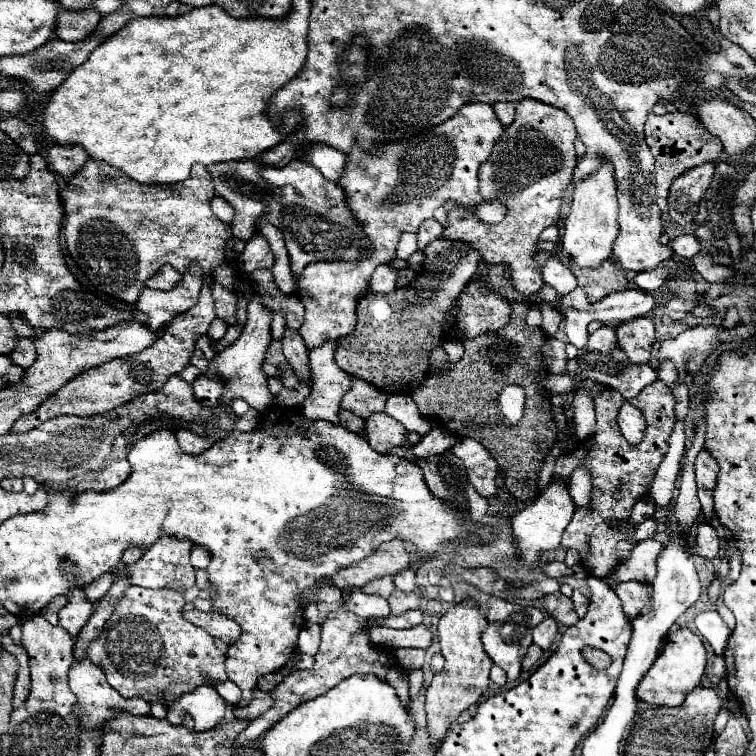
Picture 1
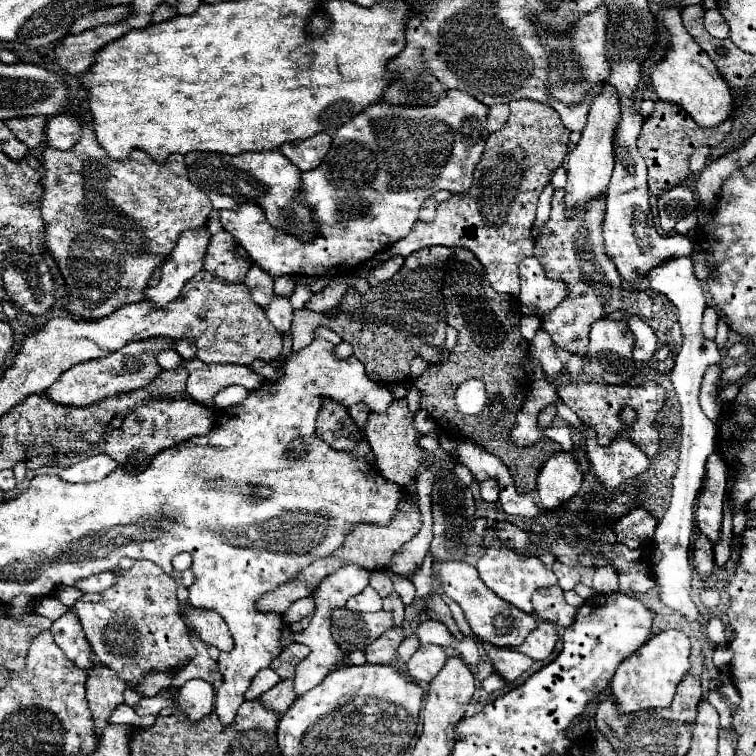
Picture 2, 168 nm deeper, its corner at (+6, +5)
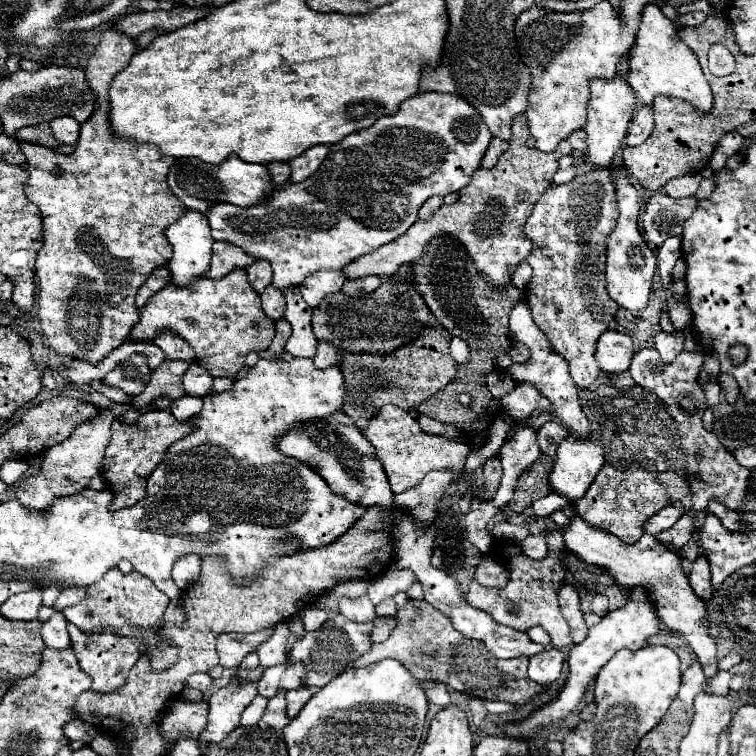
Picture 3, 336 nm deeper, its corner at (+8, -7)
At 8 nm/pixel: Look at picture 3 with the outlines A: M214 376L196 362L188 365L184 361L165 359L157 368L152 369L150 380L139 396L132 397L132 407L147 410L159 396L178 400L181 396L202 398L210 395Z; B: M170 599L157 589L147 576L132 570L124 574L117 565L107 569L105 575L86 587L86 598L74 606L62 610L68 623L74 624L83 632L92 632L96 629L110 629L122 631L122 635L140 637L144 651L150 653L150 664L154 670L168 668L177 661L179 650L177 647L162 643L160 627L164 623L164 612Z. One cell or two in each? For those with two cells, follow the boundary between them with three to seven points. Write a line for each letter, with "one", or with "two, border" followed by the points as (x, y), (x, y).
A: two, border (188, 365), (181, 378), (182, 387), (186, 394)
B: one

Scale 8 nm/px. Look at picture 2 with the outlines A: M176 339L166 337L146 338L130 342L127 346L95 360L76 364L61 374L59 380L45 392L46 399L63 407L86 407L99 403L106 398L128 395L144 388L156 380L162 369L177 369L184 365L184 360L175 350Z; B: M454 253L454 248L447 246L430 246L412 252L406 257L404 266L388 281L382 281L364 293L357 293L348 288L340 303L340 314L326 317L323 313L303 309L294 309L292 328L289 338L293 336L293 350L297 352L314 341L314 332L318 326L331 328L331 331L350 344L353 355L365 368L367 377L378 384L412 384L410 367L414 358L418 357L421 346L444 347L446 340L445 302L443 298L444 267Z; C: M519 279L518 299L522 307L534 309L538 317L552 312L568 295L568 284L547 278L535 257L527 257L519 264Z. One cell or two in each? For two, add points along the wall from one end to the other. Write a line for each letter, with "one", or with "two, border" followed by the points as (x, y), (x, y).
A: two, border (174, 349), (164, 349), (157, 356), (157, 362), (161, 369)
B: one
C: one

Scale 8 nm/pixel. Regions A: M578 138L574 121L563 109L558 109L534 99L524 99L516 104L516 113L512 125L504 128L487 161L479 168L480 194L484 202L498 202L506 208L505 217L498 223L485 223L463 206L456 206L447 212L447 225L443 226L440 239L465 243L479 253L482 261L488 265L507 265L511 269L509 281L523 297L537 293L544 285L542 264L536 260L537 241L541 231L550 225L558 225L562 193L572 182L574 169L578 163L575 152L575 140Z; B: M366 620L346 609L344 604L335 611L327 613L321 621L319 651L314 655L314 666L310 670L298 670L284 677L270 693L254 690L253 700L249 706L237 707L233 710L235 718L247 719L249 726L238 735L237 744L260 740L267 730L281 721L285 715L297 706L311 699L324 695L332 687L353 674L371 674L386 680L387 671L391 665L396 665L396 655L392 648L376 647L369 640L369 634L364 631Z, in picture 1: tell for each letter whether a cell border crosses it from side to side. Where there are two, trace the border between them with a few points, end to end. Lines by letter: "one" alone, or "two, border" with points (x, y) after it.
A: one
B: two, border (270, 693), (273, 704), (250, 721)

